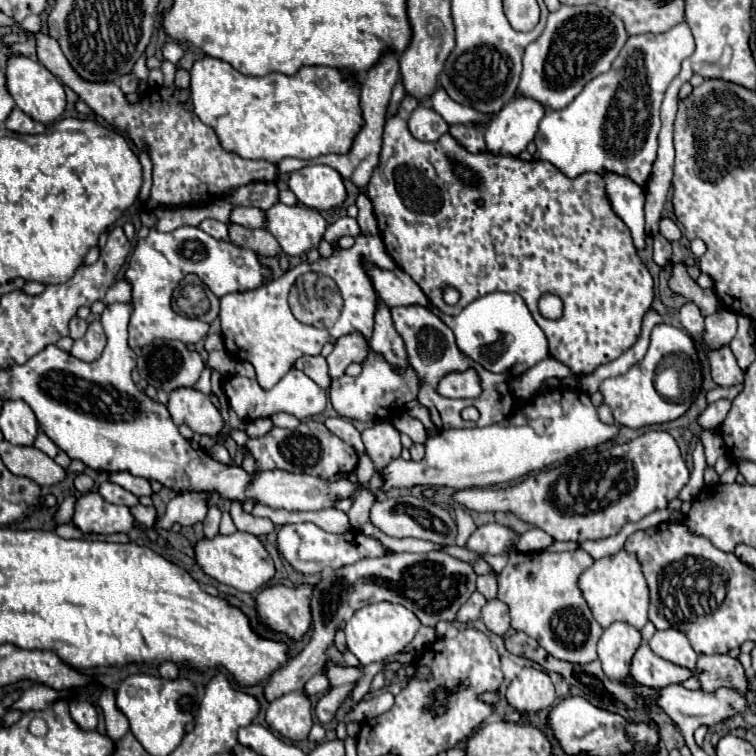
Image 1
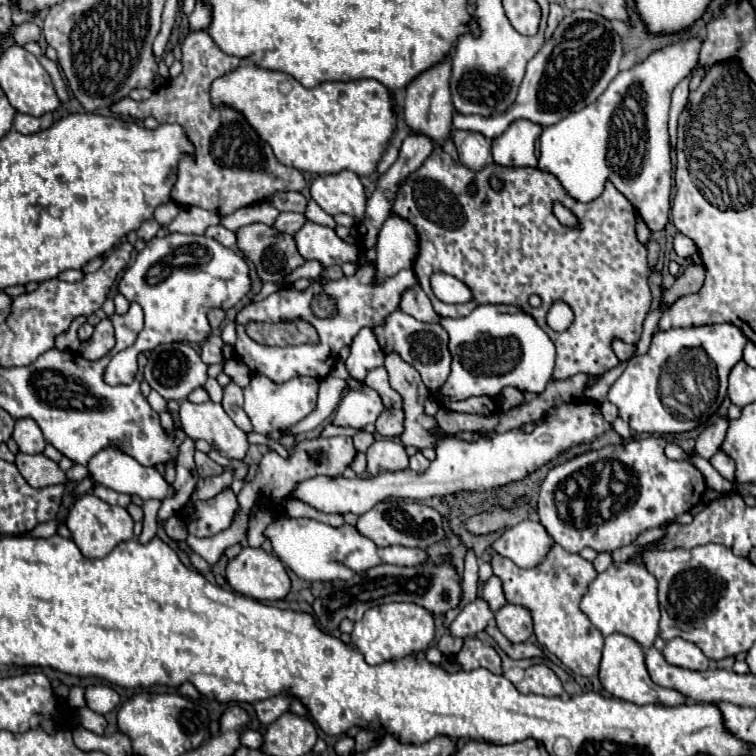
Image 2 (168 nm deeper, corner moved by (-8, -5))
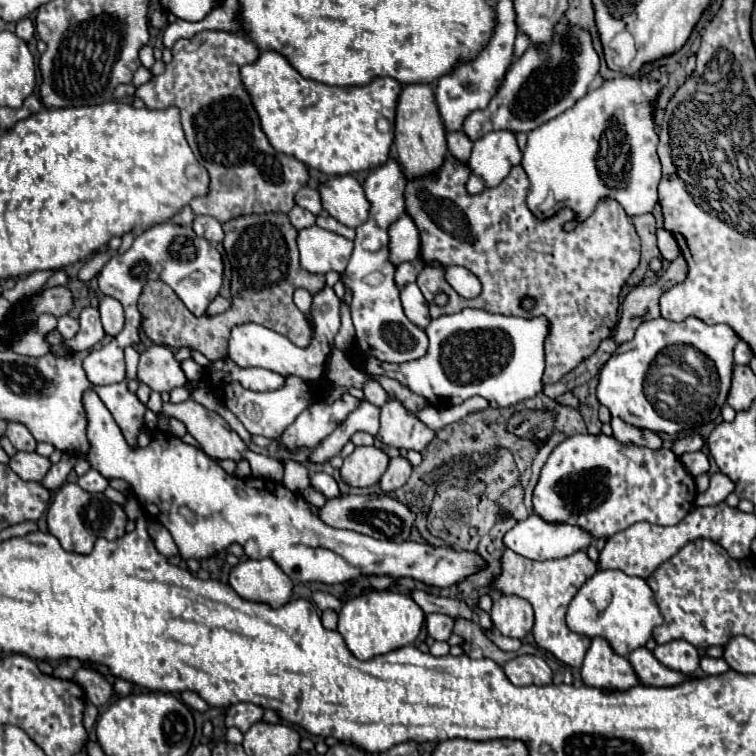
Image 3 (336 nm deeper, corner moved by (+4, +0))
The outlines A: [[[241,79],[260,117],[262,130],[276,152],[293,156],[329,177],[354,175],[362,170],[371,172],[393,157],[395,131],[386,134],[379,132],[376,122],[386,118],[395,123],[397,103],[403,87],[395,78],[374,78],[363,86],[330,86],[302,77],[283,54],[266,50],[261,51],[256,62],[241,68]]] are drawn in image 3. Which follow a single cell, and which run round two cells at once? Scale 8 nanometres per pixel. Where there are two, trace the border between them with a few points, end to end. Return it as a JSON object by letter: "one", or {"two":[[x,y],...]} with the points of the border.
{"A":"one"}

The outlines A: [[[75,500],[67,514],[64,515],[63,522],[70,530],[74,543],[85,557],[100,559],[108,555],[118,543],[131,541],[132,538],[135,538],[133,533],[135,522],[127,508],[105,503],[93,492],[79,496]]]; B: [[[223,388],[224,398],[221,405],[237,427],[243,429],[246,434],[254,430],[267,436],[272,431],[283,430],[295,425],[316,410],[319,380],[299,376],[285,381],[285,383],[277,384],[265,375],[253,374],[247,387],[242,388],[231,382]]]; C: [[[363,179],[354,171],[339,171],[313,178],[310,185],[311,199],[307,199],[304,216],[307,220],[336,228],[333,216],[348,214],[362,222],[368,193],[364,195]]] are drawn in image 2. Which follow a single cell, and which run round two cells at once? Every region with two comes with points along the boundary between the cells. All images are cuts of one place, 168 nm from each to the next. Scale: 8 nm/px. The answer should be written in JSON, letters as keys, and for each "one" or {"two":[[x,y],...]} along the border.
{"A":"one","B":{"two":[[243,388],[242,407],[253,429]]},"C":{"two":[[311,197],[321,208],[332,216]]}}

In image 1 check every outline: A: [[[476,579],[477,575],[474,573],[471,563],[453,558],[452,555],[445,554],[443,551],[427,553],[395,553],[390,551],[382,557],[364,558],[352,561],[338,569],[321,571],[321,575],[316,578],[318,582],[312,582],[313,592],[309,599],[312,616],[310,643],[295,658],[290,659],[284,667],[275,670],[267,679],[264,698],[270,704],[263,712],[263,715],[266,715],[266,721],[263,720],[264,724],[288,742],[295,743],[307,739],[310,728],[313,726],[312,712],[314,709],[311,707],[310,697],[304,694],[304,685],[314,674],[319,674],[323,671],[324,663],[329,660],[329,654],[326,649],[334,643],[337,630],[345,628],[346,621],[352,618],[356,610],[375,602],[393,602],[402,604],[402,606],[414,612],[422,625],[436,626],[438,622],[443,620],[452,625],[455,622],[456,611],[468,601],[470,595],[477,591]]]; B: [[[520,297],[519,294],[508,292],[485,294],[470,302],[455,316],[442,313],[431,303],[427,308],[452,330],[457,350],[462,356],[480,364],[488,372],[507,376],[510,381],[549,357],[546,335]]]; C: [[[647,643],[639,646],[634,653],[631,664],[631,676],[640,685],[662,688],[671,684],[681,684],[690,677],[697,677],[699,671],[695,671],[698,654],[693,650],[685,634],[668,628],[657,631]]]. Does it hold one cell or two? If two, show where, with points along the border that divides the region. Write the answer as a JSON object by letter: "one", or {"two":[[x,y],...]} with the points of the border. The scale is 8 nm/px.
{"A":{"two":[[302,690],[294,690],[281,695],[270,703]]},"B":"one","C":{"two":[[647,643],[661,657],[694,670]]}}

